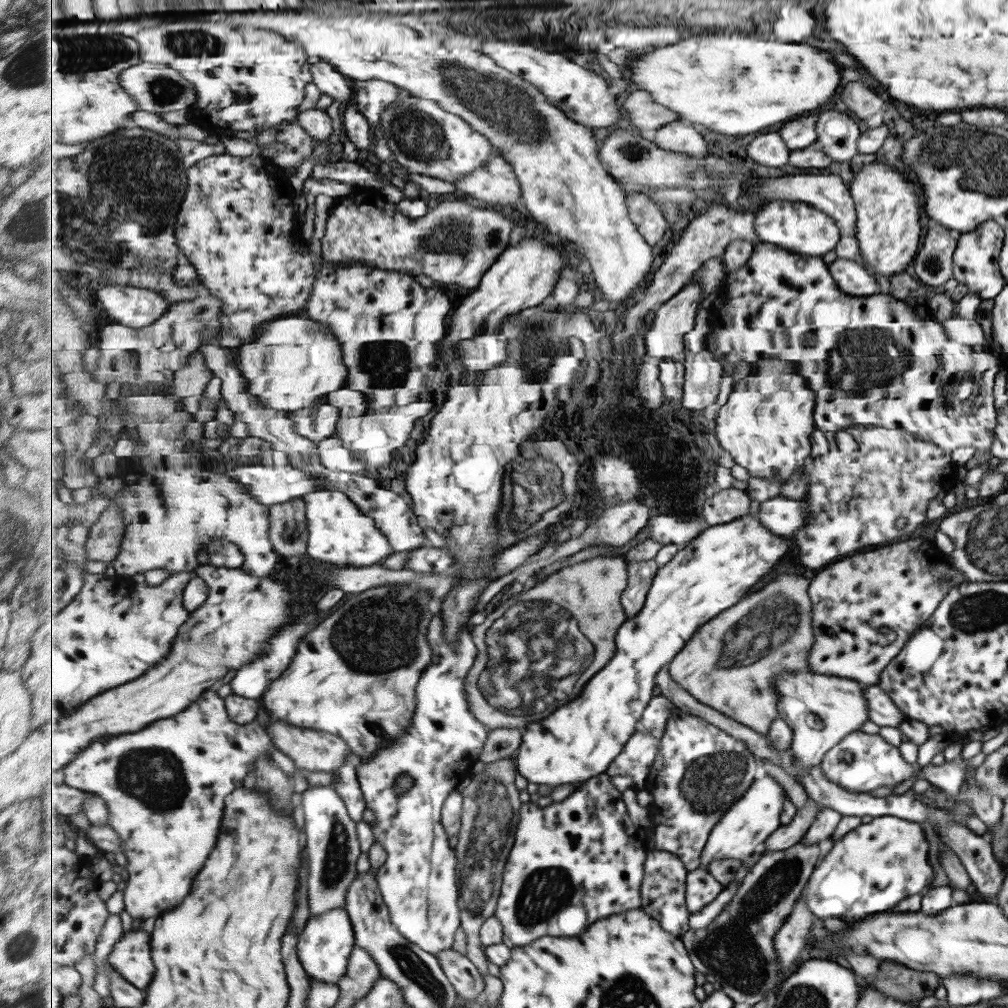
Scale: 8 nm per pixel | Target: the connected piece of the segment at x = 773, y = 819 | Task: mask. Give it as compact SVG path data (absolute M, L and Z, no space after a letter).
M771 776L756 780L745 796L737 801L725 816L713 827L713 832L703 850L701 867L709 869L713 860L742 860L752 857L759 844L764 844L769 836L782 825L785 795L781 784Z

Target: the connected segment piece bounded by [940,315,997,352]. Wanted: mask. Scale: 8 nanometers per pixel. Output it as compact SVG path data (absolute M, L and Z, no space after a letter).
M951 315L951 319L945 319L940 324L943 332L951 341L969 343L975 351L980 349L997 352L992 342L985 340L981 327L973 319Z

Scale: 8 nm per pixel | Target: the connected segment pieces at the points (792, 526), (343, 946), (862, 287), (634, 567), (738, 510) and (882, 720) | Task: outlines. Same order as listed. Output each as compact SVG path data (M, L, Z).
M779 494L759 504L757 518L773 533L791 538L797 530L805 528L810 508L803 500L795 500Z
M337 907L323 915L310 915L302 930L298 944L298 955L308 977L338 984L348 973L349 960L356 946L355 929L349 911Z
M836 258L829 264L829 271L839 289L849 296L867 297L877 292L877 283L863 266L853 260Z
M655 559L648 561L627 560L628 587L622 596L622 605L630 618L637 616L649 596L660 566Z
M734 487L716 489L714 495L706 499L702 514L709 526L726 524L749 514L751 496L745 490Z
M876 684L864 685L863 695L867 704L867 716L869 722L881 726L898 727L905 722L905 718L891 702L888 694L885 694Z

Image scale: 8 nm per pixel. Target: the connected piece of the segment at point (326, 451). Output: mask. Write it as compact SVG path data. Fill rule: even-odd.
M331 436L318 443L320 461L332 473L340 473L342 471L349 473L364 472L365 462L359 461L355 452L351 452L349 448L343 446L343 440L339 436Z

